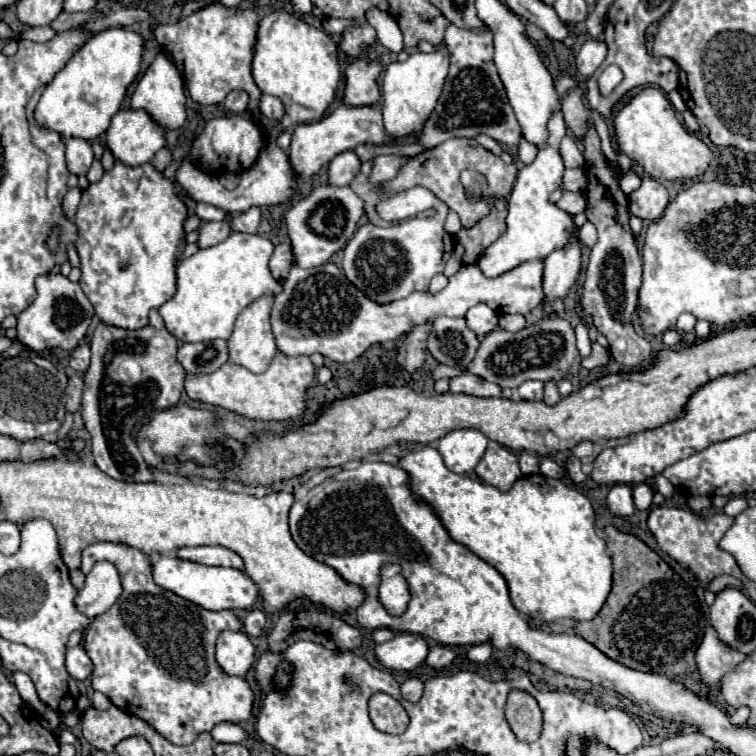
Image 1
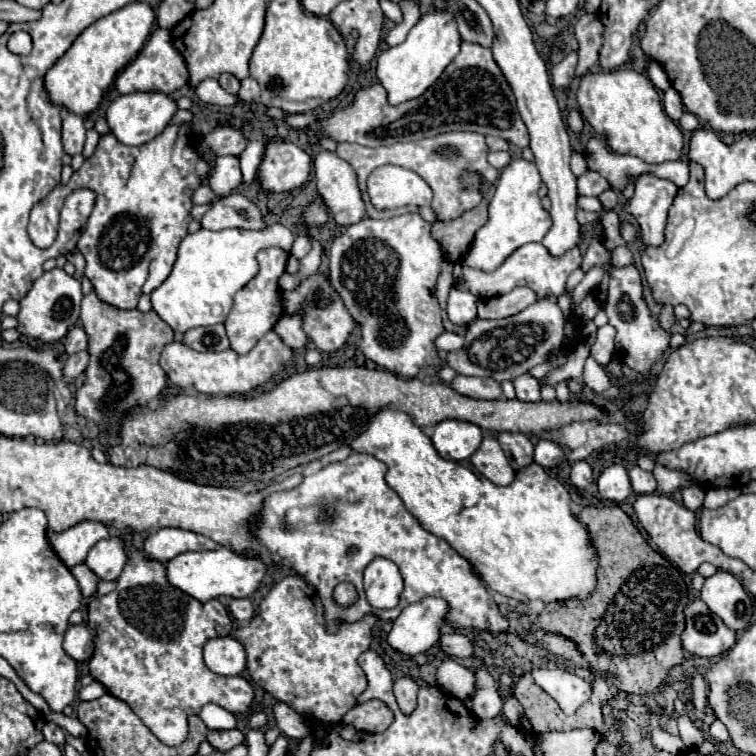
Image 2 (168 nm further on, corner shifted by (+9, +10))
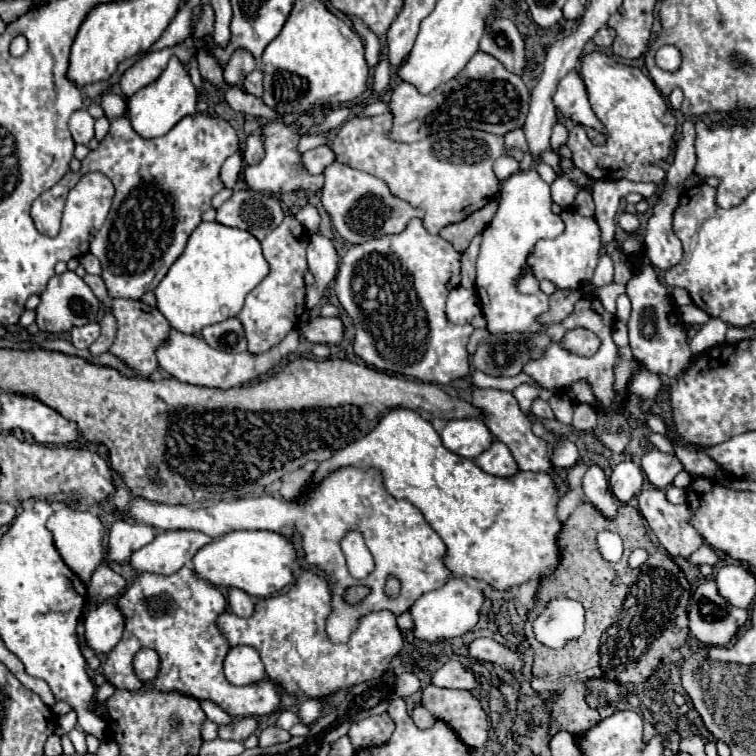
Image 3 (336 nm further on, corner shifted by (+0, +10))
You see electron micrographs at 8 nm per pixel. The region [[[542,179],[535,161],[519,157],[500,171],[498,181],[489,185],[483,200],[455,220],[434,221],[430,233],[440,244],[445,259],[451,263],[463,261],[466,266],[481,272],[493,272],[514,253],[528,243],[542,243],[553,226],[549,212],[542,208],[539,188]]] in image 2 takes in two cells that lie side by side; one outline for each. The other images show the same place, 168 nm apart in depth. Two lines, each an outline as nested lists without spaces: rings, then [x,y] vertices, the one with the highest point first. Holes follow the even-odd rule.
[[[519,157],[500,171],[498,181],[488,206],[488,221],[477,230],[463,262],[481,272],[493,272],[514,253],[528,243],[542,243],[544,236],[553,226],[549,212],[542,208],[539,188],[542,179],[535,161]]]
[[[494,185],[483,193],[483,200],[472,210],[468,210],[455,220],[447,222],[434,221],[430,233],[433,240],[440,244],[445,259],[451,263],[463,261],[471,246],[477,230],[488,221],[488,206],[493,195]]]

